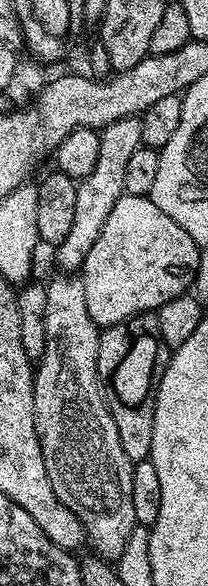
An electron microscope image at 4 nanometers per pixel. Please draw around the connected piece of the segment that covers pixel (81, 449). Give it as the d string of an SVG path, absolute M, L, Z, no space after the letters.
M73 274L57 275L61 276L44 285L47 298L46 349L43 350L41 360L36 361L33 378L37 433L43 450L43 462L59 502L63 502L63 506L67 506L81 519L88 543L93 543L92 551L103 560L116 562L123 554L123 546L127 546L134 528L138 527L135 505L131 502L134 461L123 454L123 442L119 442L115 418L111 418L109 405L103 395L103 385L97 378L99 325L87 311L84 279Z

